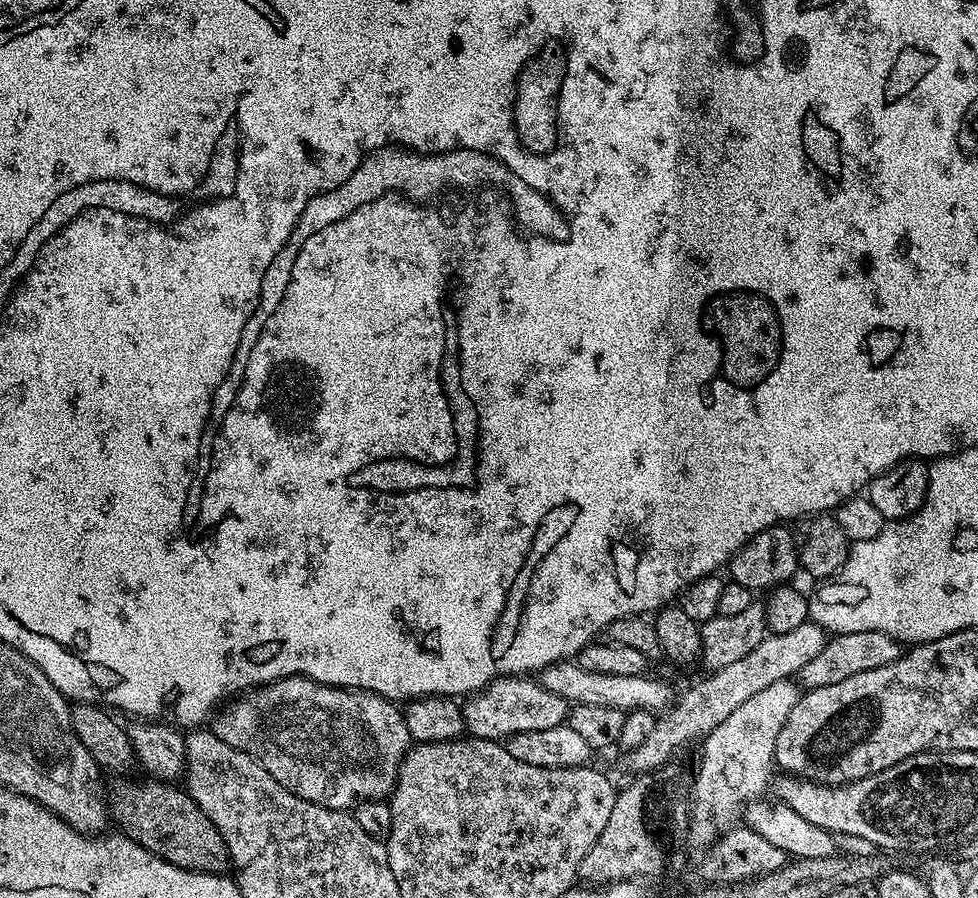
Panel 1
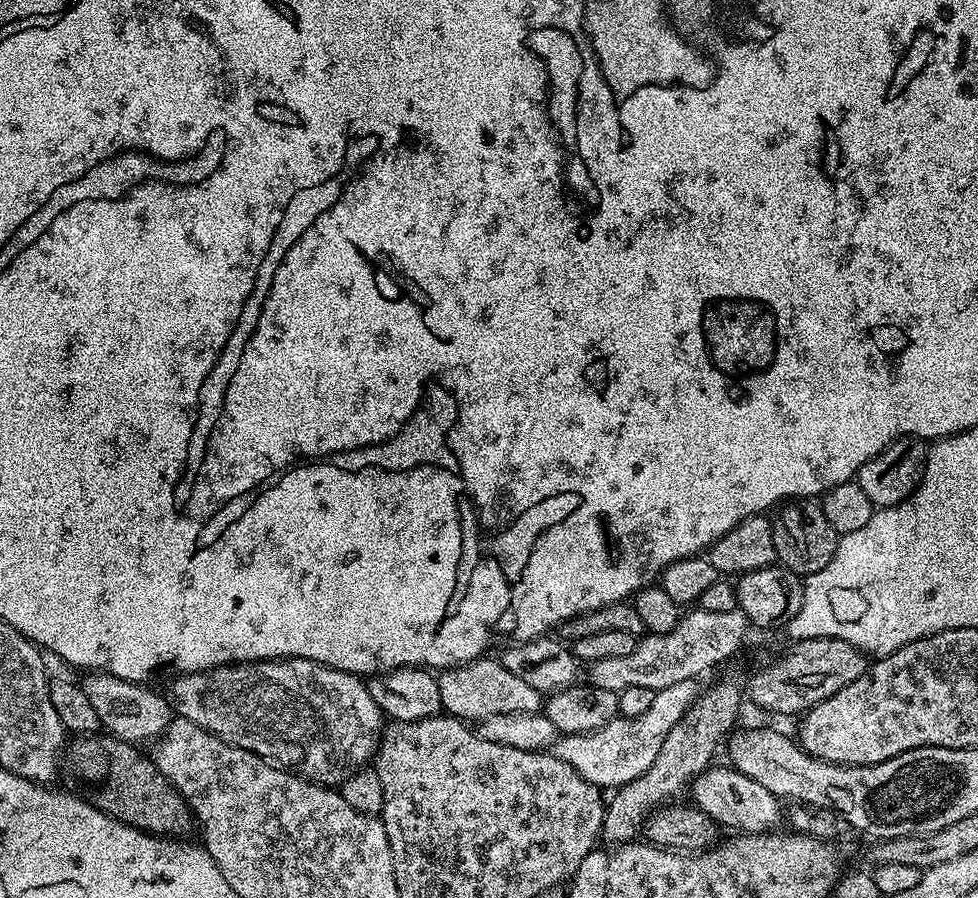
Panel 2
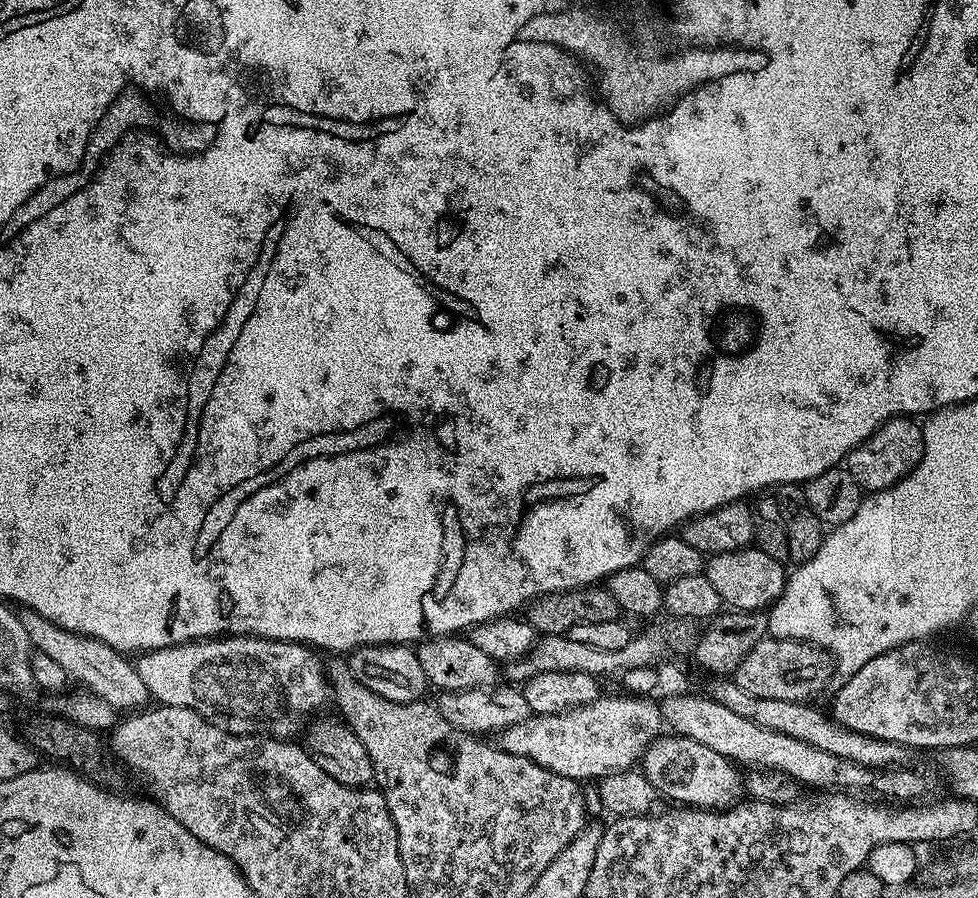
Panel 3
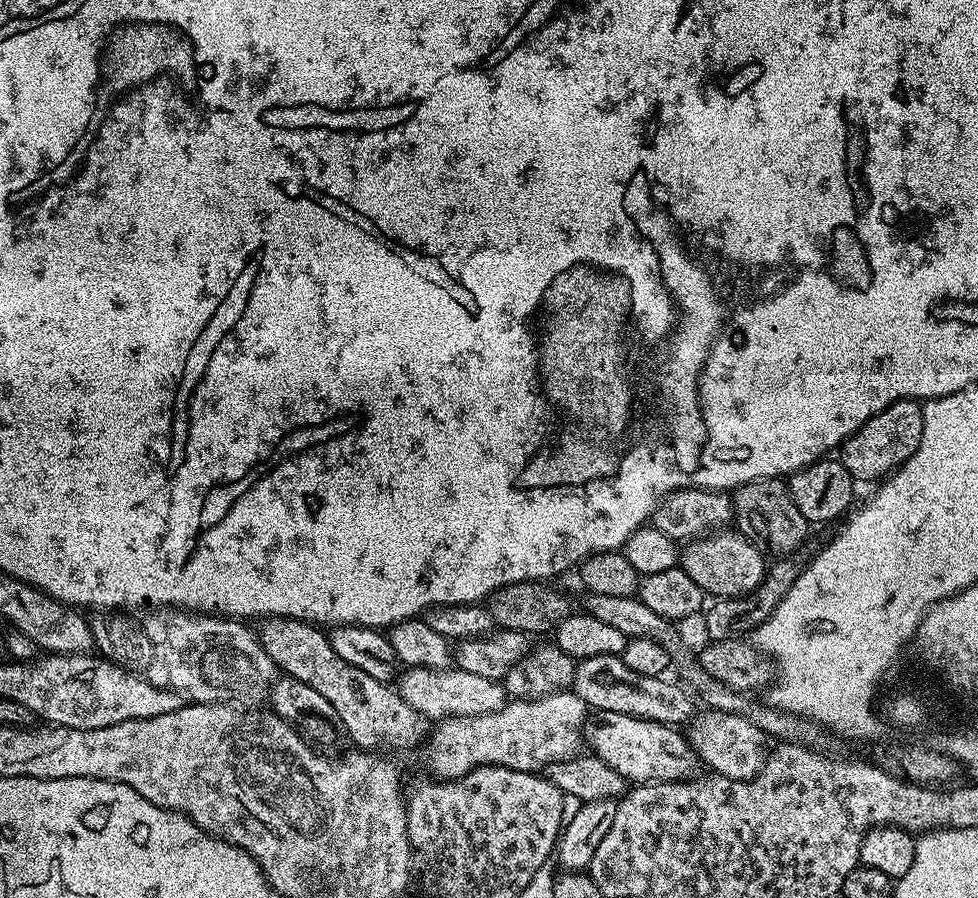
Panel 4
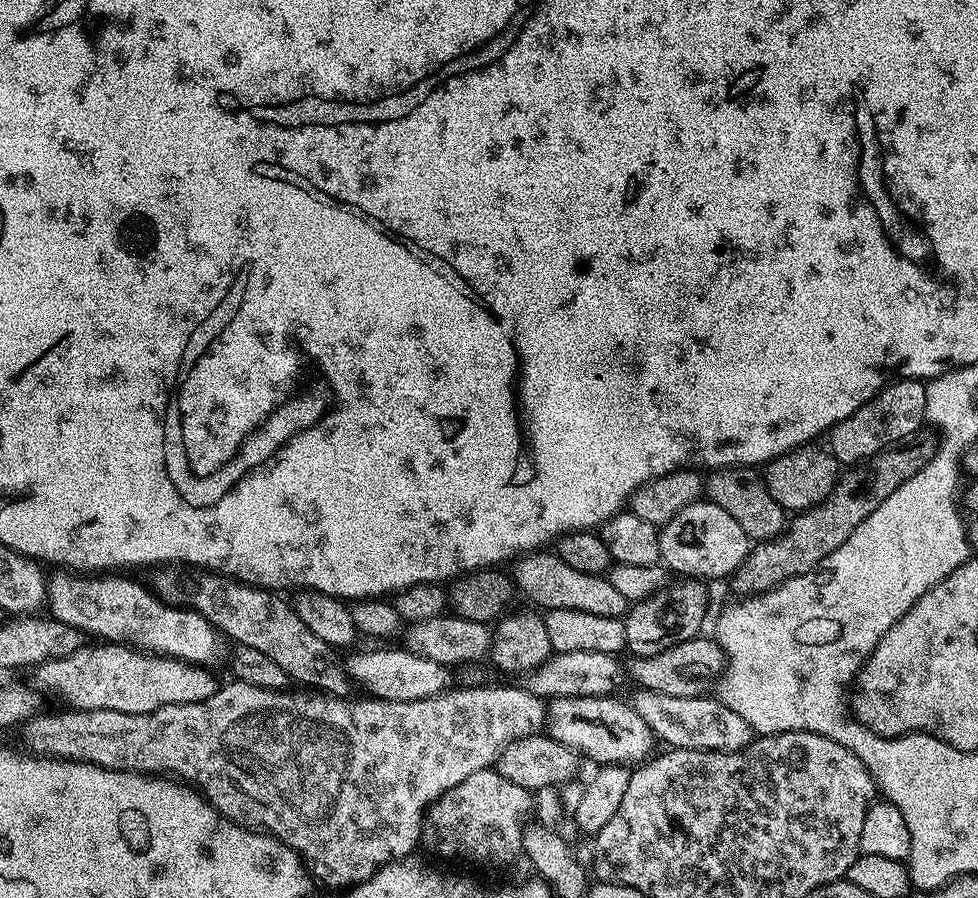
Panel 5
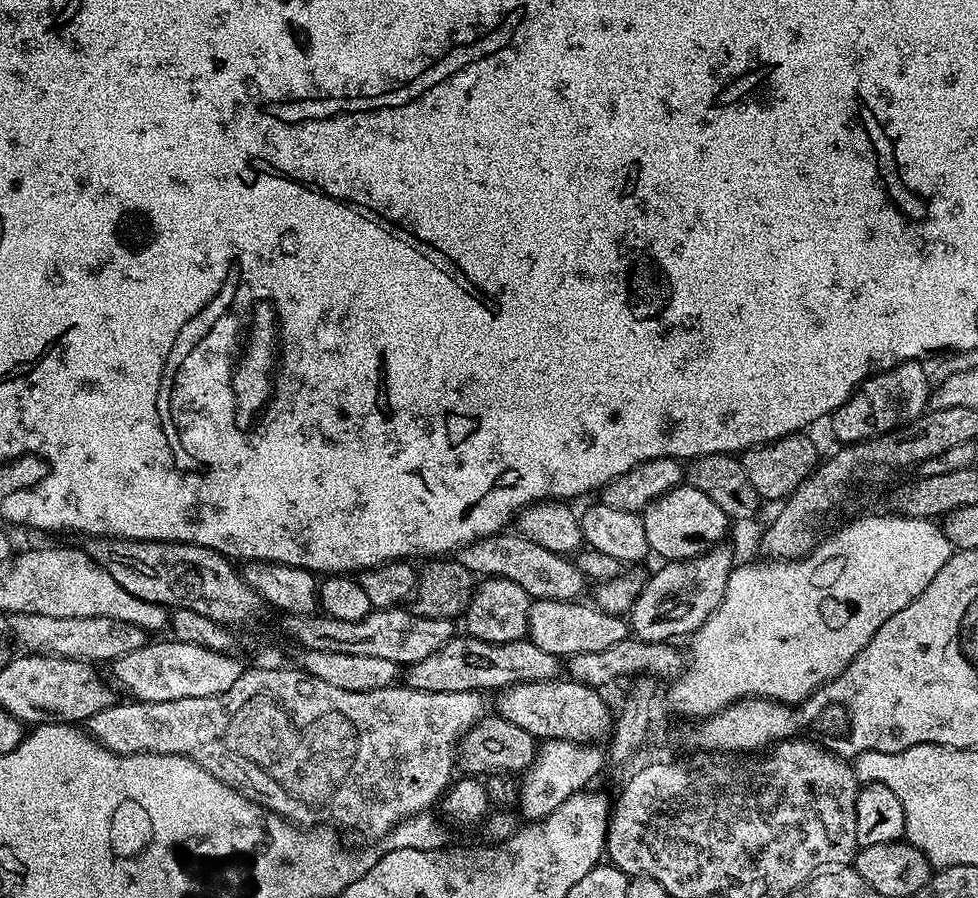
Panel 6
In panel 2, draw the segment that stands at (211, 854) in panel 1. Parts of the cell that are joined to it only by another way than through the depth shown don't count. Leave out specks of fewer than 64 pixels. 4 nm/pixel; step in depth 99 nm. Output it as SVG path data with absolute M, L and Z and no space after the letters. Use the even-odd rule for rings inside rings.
M80 734L76 740L67 745L62 753L62 772L68 775L76 786L75 791L83 796L89 804L98 810L110 814L115 820L141 828L153 836L169 838L187 837L187 832L194 828L194 817L182 794L158 770L155 759L151 755L143 756L141 749L134 744L127 744L111 734Z

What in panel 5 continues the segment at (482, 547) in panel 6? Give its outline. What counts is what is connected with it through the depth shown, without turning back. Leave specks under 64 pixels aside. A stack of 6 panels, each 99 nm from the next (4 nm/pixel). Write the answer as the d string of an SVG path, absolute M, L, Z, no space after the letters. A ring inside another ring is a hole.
M552 550L529 552L519 557L511 565L510 575L517 589L523 595L525 592L540 610L582 610L602 618L621 618L630 607L630 601L622 598L622 593L608 581L607 575L582 574L582 570L566 566L566 562Z

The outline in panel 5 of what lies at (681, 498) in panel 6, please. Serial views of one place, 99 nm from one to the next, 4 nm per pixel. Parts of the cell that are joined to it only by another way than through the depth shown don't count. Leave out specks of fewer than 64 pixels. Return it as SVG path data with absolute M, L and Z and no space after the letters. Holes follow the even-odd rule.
M702 498L684 507L670 523L659 529L661 563L682 578L704 582L727 579L740 568L751 549L752 541L742 526L722 507Z

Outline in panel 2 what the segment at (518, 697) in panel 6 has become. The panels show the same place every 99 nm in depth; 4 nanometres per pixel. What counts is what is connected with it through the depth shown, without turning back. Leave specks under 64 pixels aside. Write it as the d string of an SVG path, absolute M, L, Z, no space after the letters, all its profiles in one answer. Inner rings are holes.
M709 766L703 773L701 773L700 776L696 777L695 780L692 781L690 785L690 800L693 805L697 808L701 808L707 816L712 819L717 826L719 826L721 829L724 828L732 828L728 830L735 830L737 833L740 834L747 834L750 832L771 832L773 829L777 827L776 824L779 822L780 818L782 820L782 808L780 812L780 807L782 807L781 801L778 799L777 796L774 794L770 794L770 790L766 790L766 786L761 786L760 783L754 782L754 778L746 778L746 774L742 774L740 771L738 771L736 768L731 766L725 766L725 768L716 768L717 766Z

